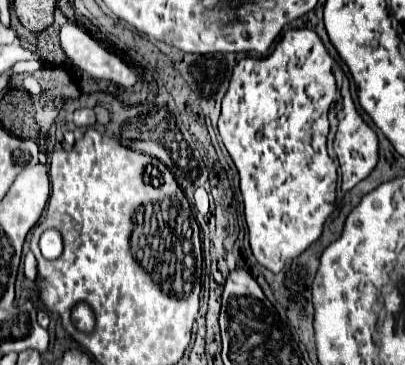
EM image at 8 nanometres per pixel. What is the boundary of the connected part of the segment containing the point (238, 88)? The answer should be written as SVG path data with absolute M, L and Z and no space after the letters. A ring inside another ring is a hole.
M308 28L286 30L274 52L266 58L242 58L230 78L228 92L222 100L222 114L218 130L222 142L232 156L240 174L240 192L244 198L244 216L248 224L250 248L254 258L272 272L280 272L284 262L302 254L322 234L324 220L334 212L338 176L334 162L326 152L328 136L328 110L340 98L342 110L338 112L338 130L334 138L334 152L338 166L342 164L342 190L350 190L364 180L378 164L378 138L376 132L362 120L354 108L354 100L348 90L348 80L340 74L340 86L336 82L338 64L324 48L316 32Z

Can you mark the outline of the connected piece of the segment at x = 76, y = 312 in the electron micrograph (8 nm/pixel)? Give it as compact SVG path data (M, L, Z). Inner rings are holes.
M86 302L78 303L72 310L71 319L76 328L84 334L92 334L96 326L94 310Z

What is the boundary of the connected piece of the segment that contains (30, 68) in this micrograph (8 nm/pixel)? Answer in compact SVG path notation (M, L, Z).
M19 61L12 67L12 71L14 74L33 74L40 68L42 65L38 61Z

